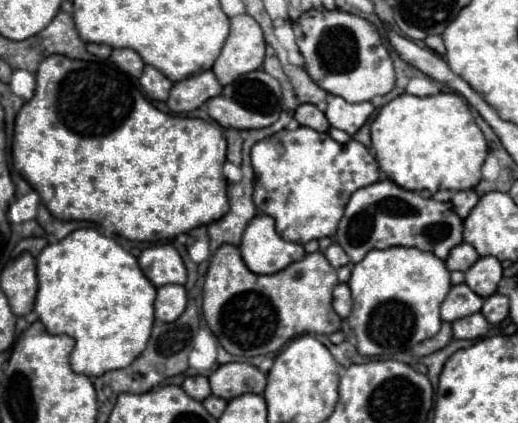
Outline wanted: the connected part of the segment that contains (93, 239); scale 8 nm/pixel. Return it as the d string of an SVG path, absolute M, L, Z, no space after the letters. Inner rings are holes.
M94 227L76 229L62 241L52 243L38 255L38 295L33 311L38 313L46 331L52 335L70 335L76 345L70 355L70 365L76 373L98 377L106 371L128 367L146 347L154 325L156 287L140 271L138 259L124 251L112 237L102 235Z

